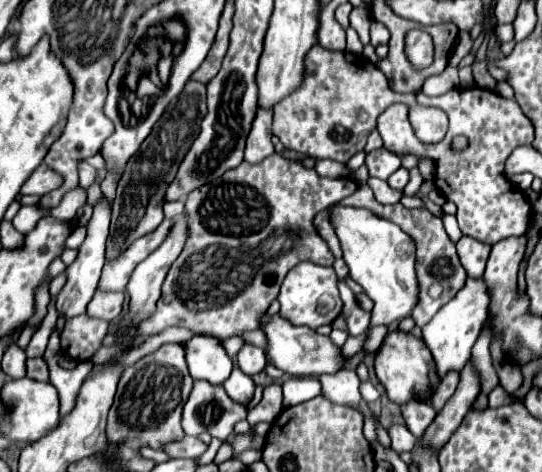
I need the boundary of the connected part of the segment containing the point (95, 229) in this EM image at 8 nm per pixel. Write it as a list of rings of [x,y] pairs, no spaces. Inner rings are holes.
[[[103,196],[93,206],[93,218],[87,224],[87,236],[85,236],[83,244],[79,246],[79,254],[77,254],[75,262],[67,266],[67,270],[65,270],[67,282],[63,284],[63,288],[57,294],[57,310],[65,318],[79,316],[81,312],[85,312],[89,300],[93,298],[93,294],[97,290],[97,284],[99,284],[99,278],[101,278],[103,260],[105,260],[105,240],[109,236],[109,220],[111,220],[111,206],[109,206],[107,196]]]

